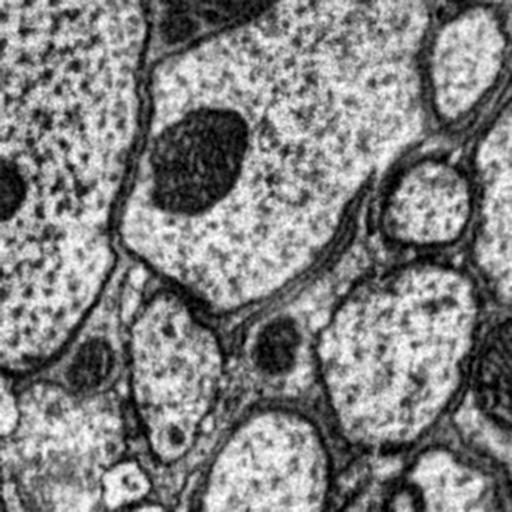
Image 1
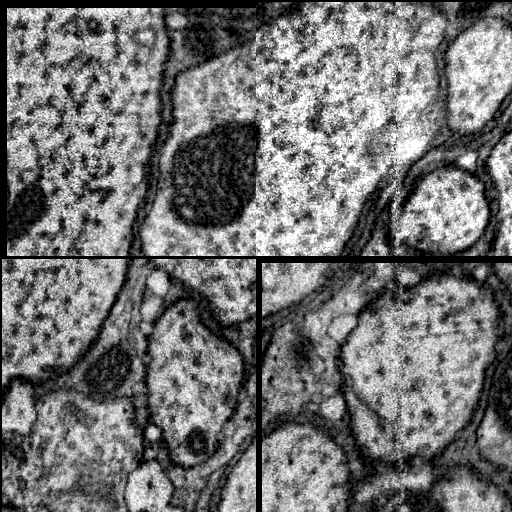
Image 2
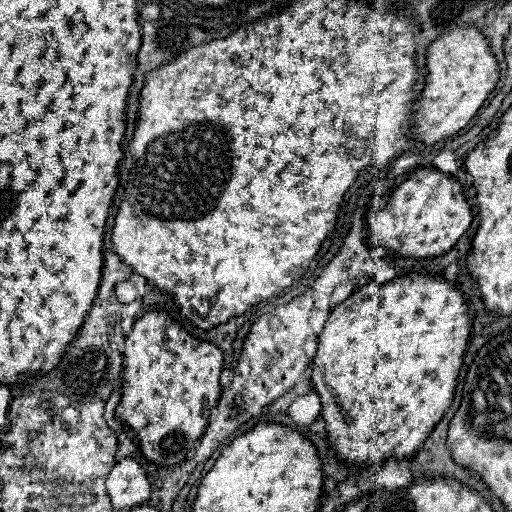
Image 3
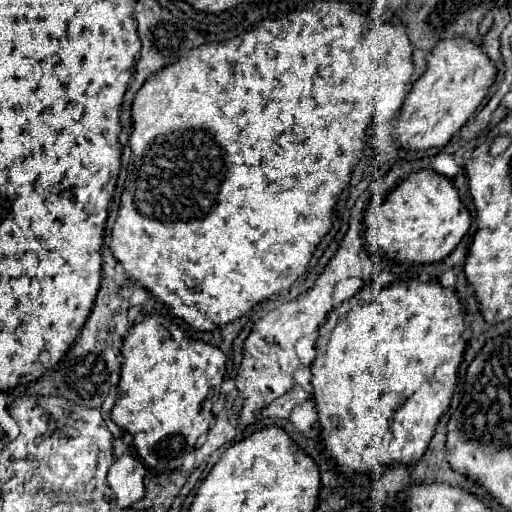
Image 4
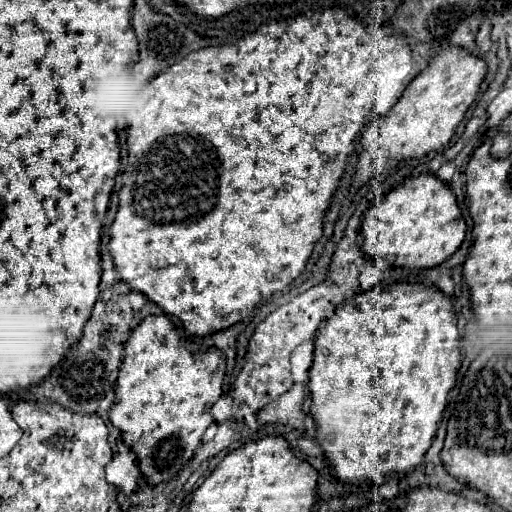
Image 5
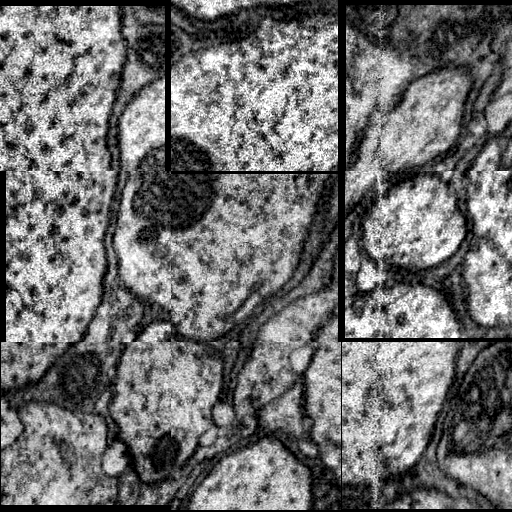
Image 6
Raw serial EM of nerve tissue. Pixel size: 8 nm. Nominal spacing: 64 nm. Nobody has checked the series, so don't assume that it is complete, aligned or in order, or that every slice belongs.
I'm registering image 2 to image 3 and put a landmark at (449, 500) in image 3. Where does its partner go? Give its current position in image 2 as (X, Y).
(473, 507)

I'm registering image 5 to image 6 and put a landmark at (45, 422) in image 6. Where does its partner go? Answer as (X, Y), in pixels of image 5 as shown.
(44, 429)

